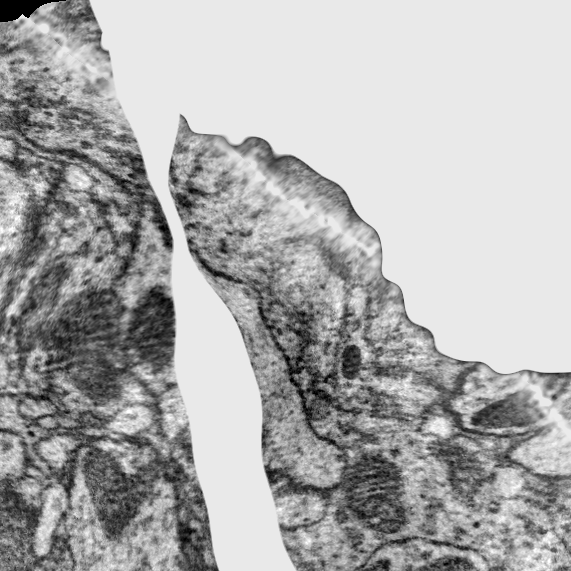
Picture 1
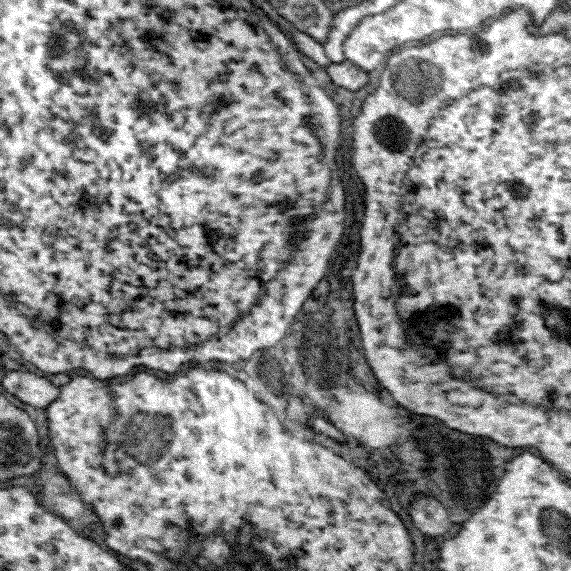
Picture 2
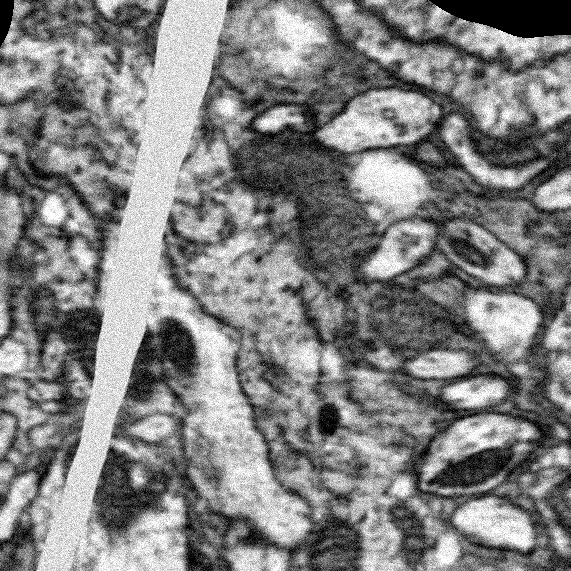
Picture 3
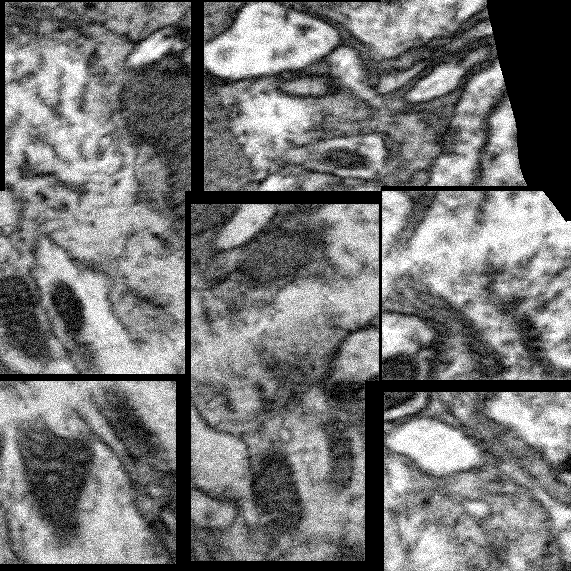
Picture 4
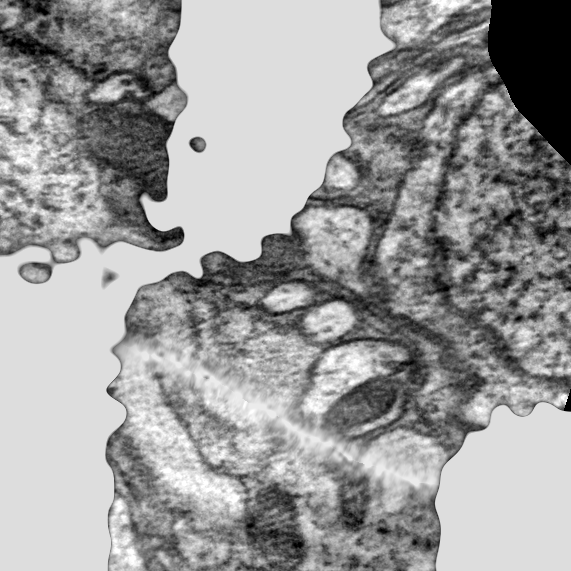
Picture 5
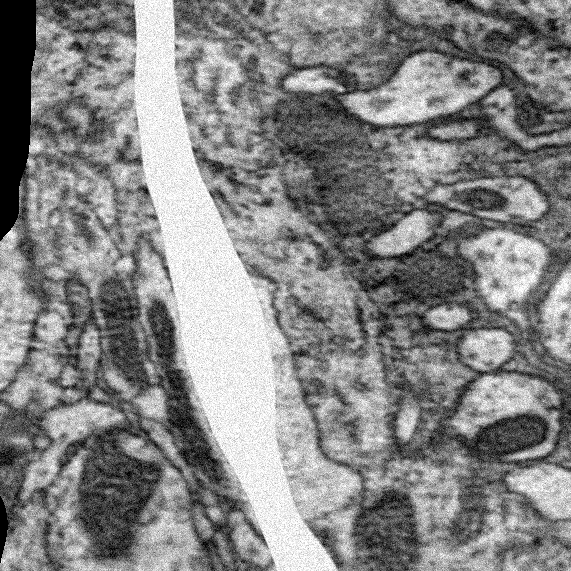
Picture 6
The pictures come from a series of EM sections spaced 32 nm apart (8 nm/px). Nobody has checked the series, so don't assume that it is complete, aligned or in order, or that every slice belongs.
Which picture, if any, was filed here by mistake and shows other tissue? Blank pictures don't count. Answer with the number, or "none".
2

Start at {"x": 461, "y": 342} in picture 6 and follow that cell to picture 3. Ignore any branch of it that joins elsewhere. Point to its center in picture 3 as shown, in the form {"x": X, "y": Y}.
{"x": 482, "y": 392}

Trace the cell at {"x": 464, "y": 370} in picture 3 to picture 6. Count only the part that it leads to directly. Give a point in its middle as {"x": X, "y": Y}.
{"x": 446, "y": 318}

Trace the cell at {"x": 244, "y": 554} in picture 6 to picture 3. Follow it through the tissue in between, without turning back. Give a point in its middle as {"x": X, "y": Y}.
{"x": 255, "y": 562}

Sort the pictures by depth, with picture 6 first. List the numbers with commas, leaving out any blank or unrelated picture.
6, 4, 5, 1, 3

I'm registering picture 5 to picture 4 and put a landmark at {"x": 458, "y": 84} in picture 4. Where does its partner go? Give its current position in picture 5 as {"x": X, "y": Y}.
{"x": 428, "y": 96}

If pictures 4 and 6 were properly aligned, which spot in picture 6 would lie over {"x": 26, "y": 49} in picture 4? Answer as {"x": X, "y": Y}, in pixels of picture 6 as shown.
{"x": 185, "y": 36}

